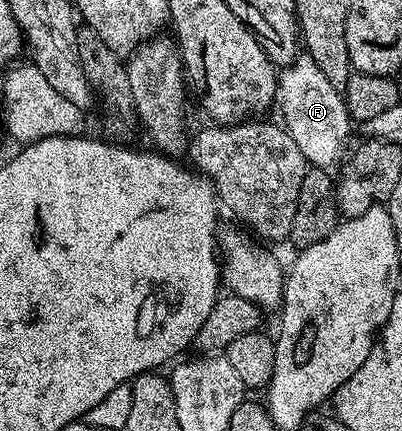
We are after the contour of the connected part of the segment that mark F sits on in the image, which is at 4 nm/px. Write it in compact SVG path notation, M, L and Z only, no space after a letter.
M300 54L293 63L285 65L279 73L276 102L282 112L282 122L311 167L331 169L343 159L346 140L352 127L350 112L347 110L343 93L329 82L310 56Z

